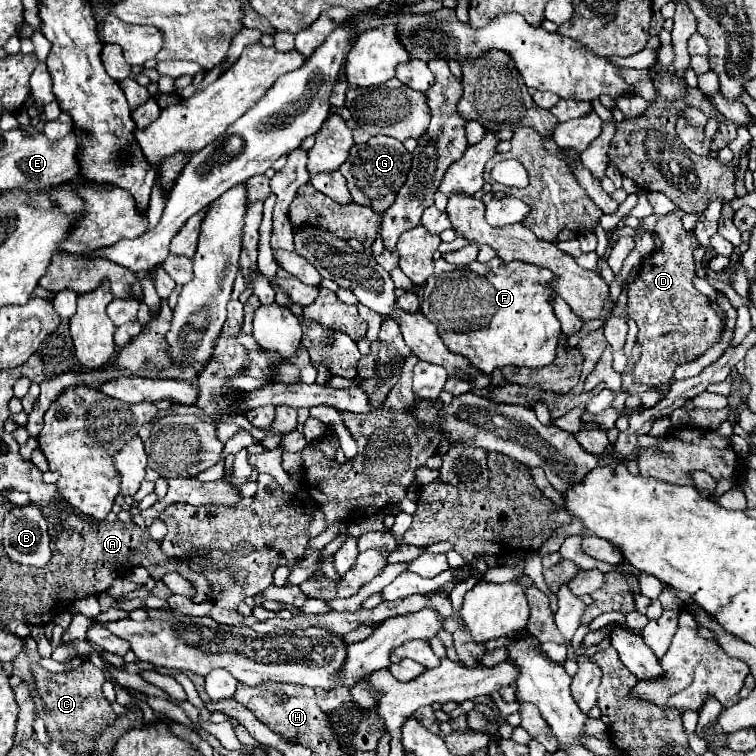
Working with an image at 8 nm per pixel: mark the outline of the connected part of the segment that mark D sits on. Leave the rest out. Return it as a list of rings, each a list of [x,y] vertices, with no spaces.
[[[666,215],[658,219],[654,233],[662,239],[662,247],[642,261],[636,281],[628,285],[628,315],[636,321],[638,341],[642,343],[642,357],[634,365],[632,375],[636,383],[646,383],[650,387],[666,383],[672,379],[678,365],[710,349],[722,327],[710,297],[694,287],[694,251],[700,247],[694,231],[686,231],[678,215]]]

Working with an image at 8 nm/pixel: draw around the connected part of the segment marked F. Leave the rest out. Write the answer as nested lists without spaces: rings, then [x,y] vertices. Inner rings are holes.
[[[498,257],[490,259],[488,263],[472,261],[468,267],[456,267],[444,259],[438,259],[434,263],[434,275],[422,289],[422,303],[418,313],[422,313],[430,323],[436,323],[438,335],[452,353],[464,355],[476,369],[486,375],[504,365],[544,367],[554,361],[560,335],[560,323],[550,305],[554,293],[548,287],[548,279],[552,279],[548,269],[528,263],[502,263]]]

